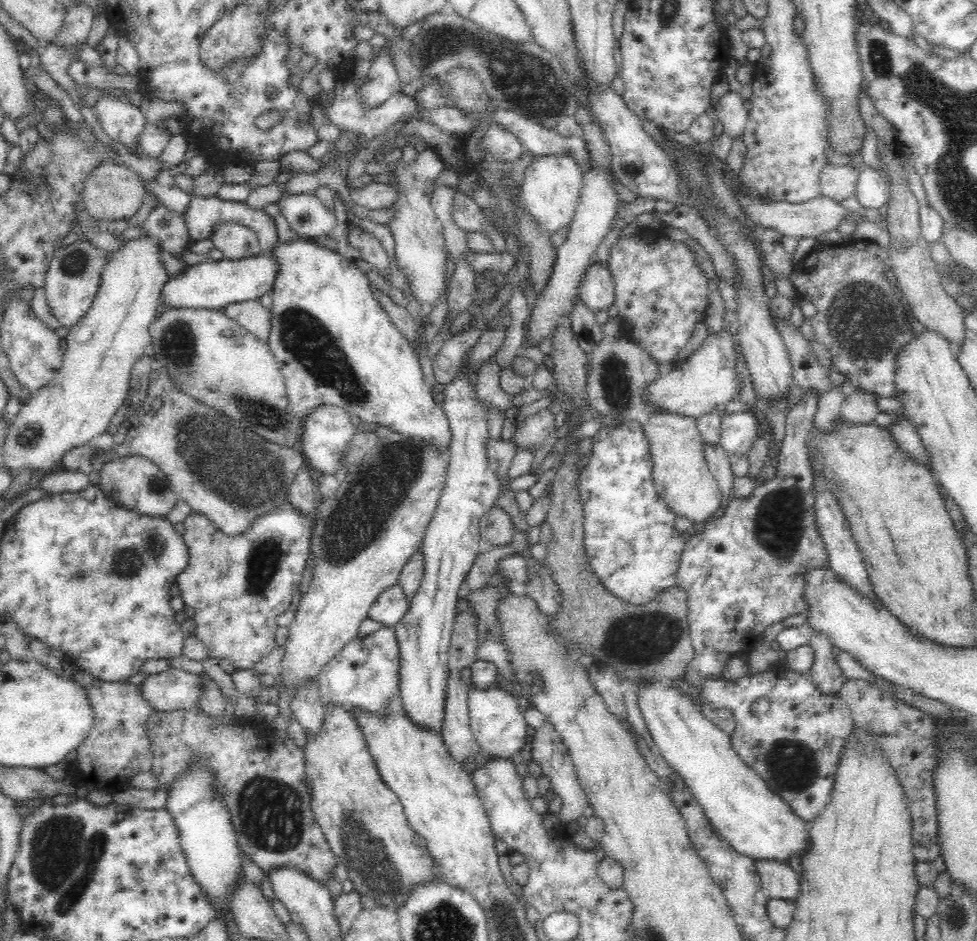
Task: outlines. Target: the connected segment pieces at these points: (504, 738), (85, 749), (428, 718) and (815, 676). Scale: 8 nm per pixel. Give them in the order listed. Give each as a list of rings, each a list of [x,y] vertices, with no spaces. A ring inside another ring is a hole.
[[[466,667],[460,671],[468,685],[469,723],[479,748],[499,759],[519,760],[519,752],[524,748],[526,737],[531,733],[524,716],[523,703],[517,699],[510,688],[491,687],[488,690],[472,690],[469,686],[471,668]]]
[[[94,677],[92,682],[86,686],[85,691],[92,707],[94,724],[86,740],[78,746],[76,760],[66,772],[66,776],[69,776],[78,787],[86,787],[89,791],[101,790],[113,793],[116,789],[130,786],[130,780],[136,774],[150,770],[153,754],[151,754],[147,736],[143,732],[143,720],[150,711],[154,710],[139,695],[139,685],[136,684],[106,681],[106,679]]]
[[[465,373],[464,375],[457,375],[452,382],[447,384],[444,390],[445,398],[442,402],[442,409],[449,416],[450,429],[453,431],[449,464],[438,497],[436,512],[434,512],[432,520],[430,520],[425,530],[423,542],[420,546],[424,551],[424,572],[421,583],[411,596],[410,606],[406,614],[394,626],[401,651],[400,707],[411,724],[415,724],[417,728],[423,728],[423,730],[432,734],[440,735],[442,734],[444,716],[446,716],[448,650],[457,614],[455,606],[460,595],[460,589],[463,589],[466,574],[472,568],[479,552],[484,549],[479,540],[478,518],[495,505],[502,484],[504,482],[510,483],[510,480],[514,480],[518,476],[529,474],[530,466],[536,458],[536,450],[518,450],[505,477],[500,479],[500,475],[491,470],[487,463],[486,453],[484,453],[484,442],[489,437],[487,429],[489,406],[474,399],[474,389],[474,384],[469,381],[469,376]]]
[[[816,631],[809,642],[816,652],[817,658],[814,666],[810,668],[810,680],[815,689],[822,694],[840,694],[842,686],[850,680],[846,678],[840,666],[836,663],[836,655],[833,654],[834,644],[828,634]]]

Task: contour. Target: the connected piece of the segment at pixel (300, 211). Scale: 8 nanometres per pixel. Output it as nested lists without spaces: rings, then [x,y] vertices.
[[[288,194],[279,198],[278,205],[290,228],[306,240],[325,235],[336,222],[315,194]]]

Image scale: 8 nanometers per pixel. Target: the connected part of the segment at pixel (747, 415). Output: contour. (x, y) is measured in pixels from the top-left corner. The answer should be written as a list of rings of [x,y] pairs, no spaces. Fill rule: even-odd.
[[[753,412],[723,414],[719,444],[728,454],[747,457],[757,440],[758,422]]]

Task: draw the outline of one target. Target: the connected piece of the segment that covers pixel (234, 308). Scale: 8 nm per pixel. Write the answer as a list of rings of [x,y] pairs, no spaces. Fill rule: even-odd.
[[[247,300],[226,305],[224,313],[258,338],[268,343],[272,332],[272,309],[264,308],[259,300]]]

